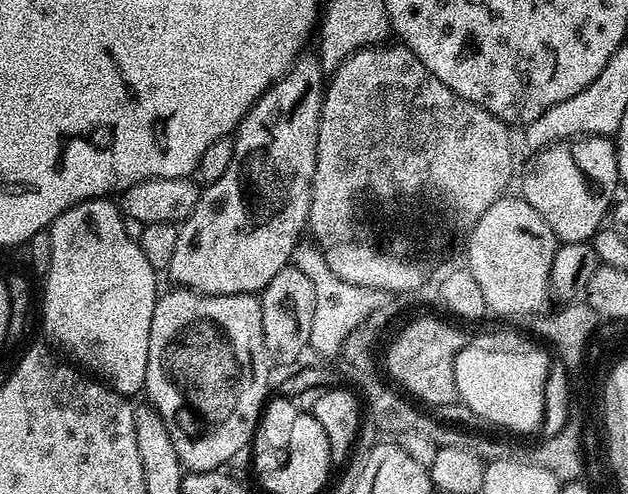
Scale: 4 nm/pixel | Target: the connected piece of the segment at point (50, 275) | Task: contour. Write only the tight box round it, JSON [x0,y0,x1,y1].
[40,197,160,397]

